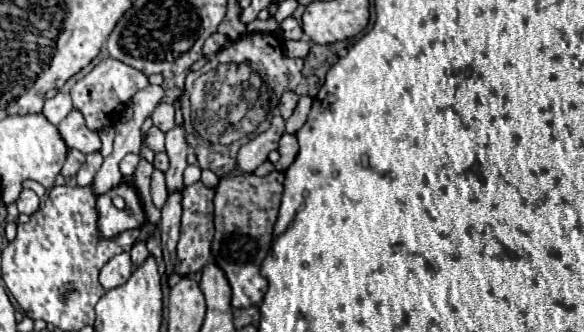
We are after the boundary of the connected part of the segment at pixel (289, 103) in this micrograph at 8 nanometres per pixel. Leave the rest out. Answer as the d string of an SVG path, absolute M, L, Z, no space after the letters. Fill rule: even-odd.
M286 91L286 93L282 95L280 103L278 103L278 111L280 111L280 115L282 115L284 119L288 119L288 117L292 115L296 103L298 103L298 95L296 95L294 91Z

